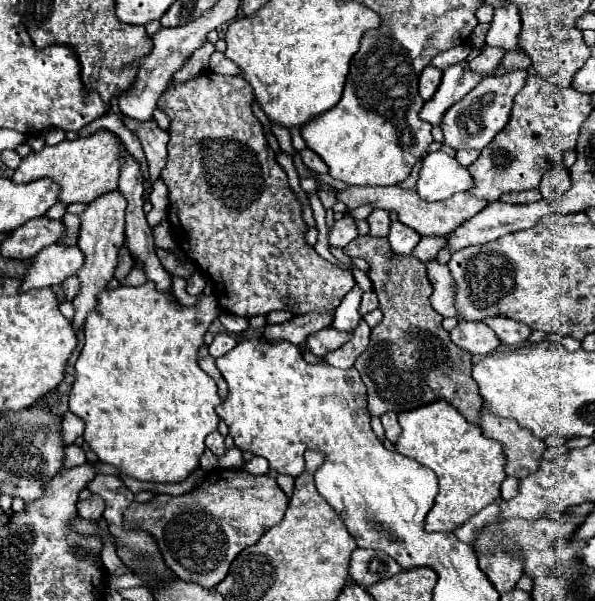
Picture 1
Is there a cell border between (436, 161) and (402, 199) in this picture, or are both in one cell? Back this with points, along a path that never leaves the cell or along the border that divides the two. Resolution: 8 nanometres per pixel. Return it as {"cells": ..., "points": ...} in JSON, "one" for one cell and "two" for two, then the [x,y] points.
{"cells":"two","points":[[416,187],[419,198],[425,202],[448,200],[457,192],[467,191]]}

